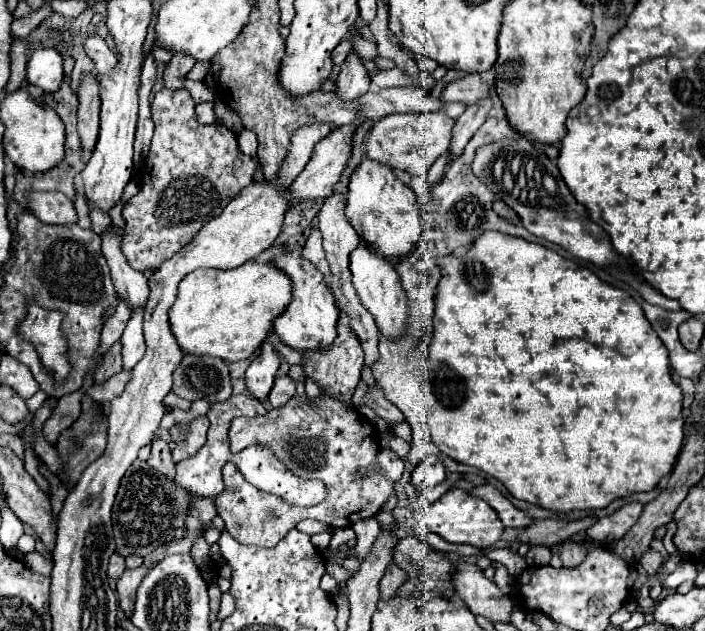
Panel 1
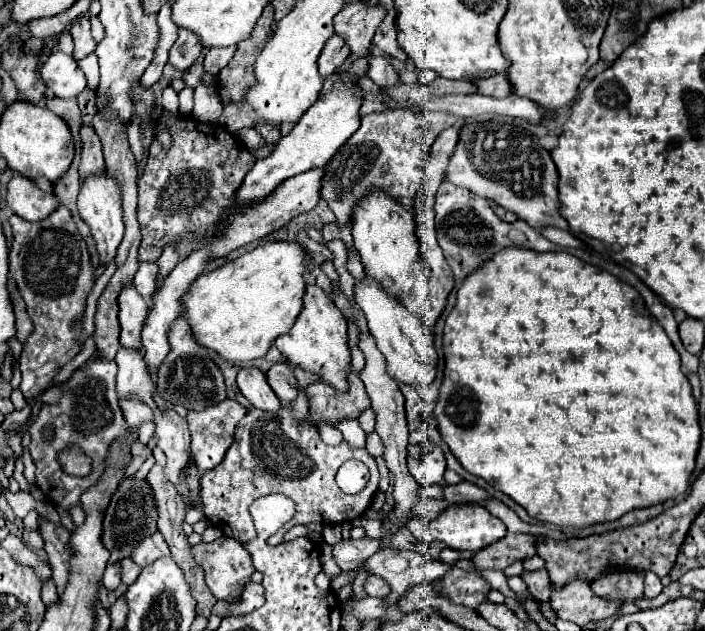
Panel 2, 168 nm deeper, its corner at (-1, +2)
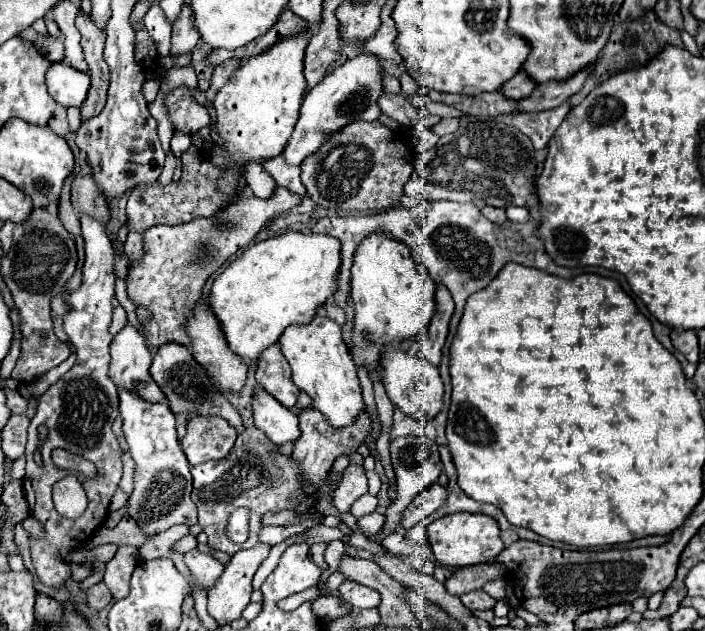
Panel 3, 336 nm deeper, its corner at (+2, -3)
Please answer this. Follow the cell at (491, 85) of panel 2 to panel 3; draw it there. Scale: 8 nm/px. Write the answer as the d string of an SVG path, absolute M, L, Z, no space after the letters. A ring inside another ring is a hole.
M519 70L517 76L513 76L513 78L501 88L501 92L503 92L507 98L511 98L511 100L521 100L521 98L527 98L527 96L533 92L535 86L537 86L537 84L535 84L523 70Z

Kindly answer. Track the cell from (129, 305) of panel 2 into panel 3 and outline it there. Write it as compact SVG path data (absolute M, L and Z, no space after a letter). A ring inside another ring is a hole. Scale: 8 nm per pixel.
M127 324L111 342L111 364L107 376L117 386L127 388L147 402L165 402L163 392L159 392L155 380L151 380L151 362L153 356L145 346L139 328Z

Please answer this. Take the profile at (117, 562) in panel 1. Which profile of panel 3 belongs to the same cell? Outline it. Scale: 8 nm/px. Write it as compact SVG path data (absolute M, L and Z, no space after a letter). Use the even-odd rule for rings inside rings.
M99 582L87 590L87 606L89 608L101 612L109 602L111 602L111 592L103 582Z

